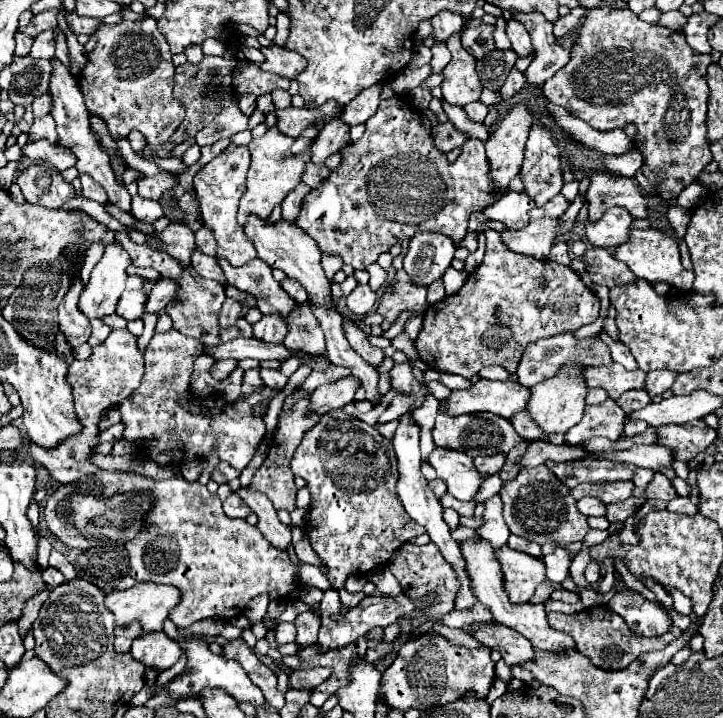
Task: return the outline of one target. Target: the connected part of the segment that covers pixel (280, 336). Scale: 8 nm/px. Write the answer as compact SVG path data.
M263 315L255 325L253 325L253 335L263 341L271 343L281 343L287 335L287 323L283 323L283 315Z

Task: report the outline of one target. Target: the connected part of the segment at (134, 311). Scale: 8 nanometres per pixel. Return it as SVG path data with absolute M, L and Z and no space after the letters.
M129 275L127 277L127 289L123 291L123 295L121 295L119 303L117 303L117 315L125 317L127 321L139 319L143 315L143 311L145 311L147 297L143 295L143 291L139 291L143 281L145 279L139 277L139 275Z

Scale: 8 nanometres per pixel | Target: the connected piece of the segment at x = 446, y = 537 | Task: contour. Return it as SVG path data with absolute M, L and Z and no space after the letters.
M399 417L399 427L397 427L397 433L393 437L393 447L395 447L395 453L397 453L397 461L399 461L399 483L397 483L397 495L405 507L405 511L419 523L427 529L427 533L431 535L431 541L441 549L443 557L455 567L457 571L457 577L461 581L461 591L457 595L457 601L455 601L455 609L467 609L467 607L473 607L477 601L475 597L471 595L471 589L469 589L469 577L465 573L465 567L463 567L463 557L461 557L461 551L459 551L459 543L449 535L449 527L447 523L443 521L443 507L439 505L439 499L429 491L427 487L427 481L425 477L421 475L419 471L419 465L421 465L421 457L419 457L419 425L415 423L413 417Z

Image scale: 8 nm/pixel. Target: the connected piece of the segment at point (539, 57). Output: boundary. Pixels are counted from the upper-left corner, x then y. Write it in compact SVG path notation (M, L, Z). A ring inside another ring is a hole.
M539 11L519 13L515 15L515 19L519 19L527 27L535 49L535 59L525 71L527 83L541 85L569 63L571 51L559 45L559 41L553 35L553 23L539 15Z

